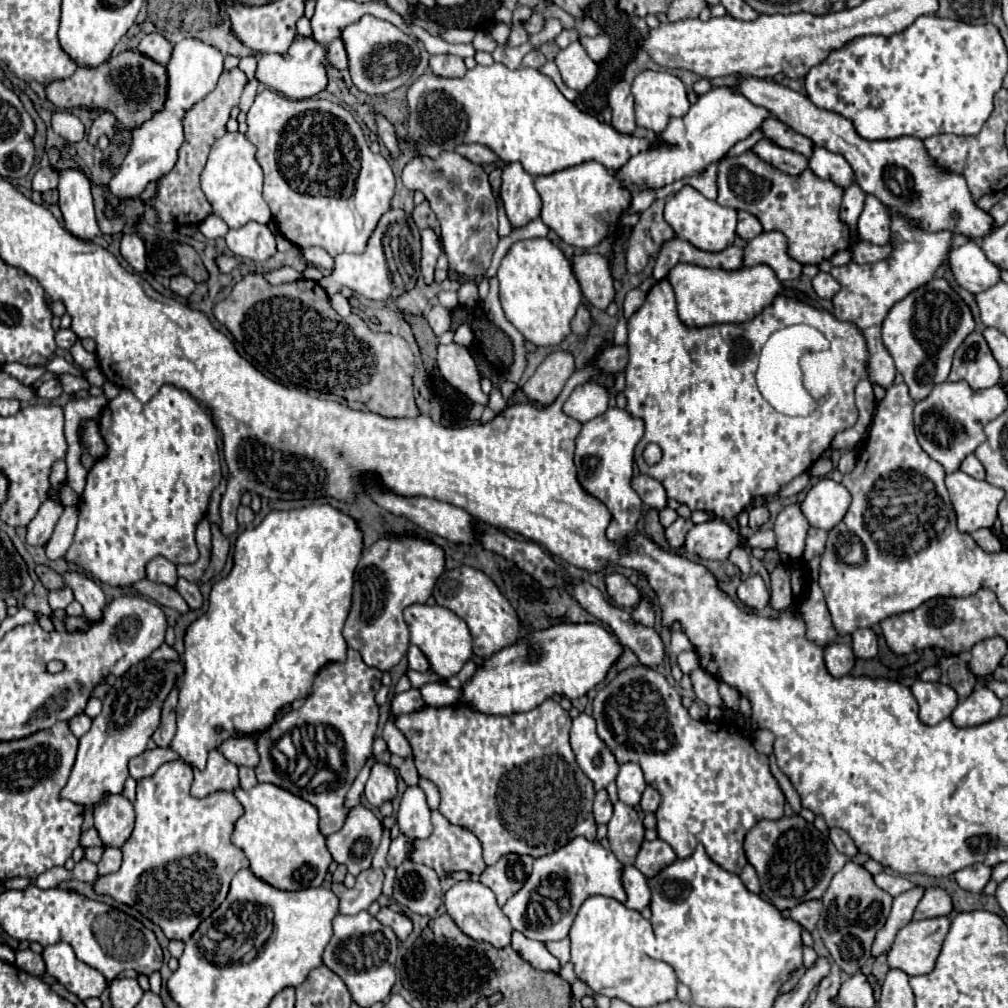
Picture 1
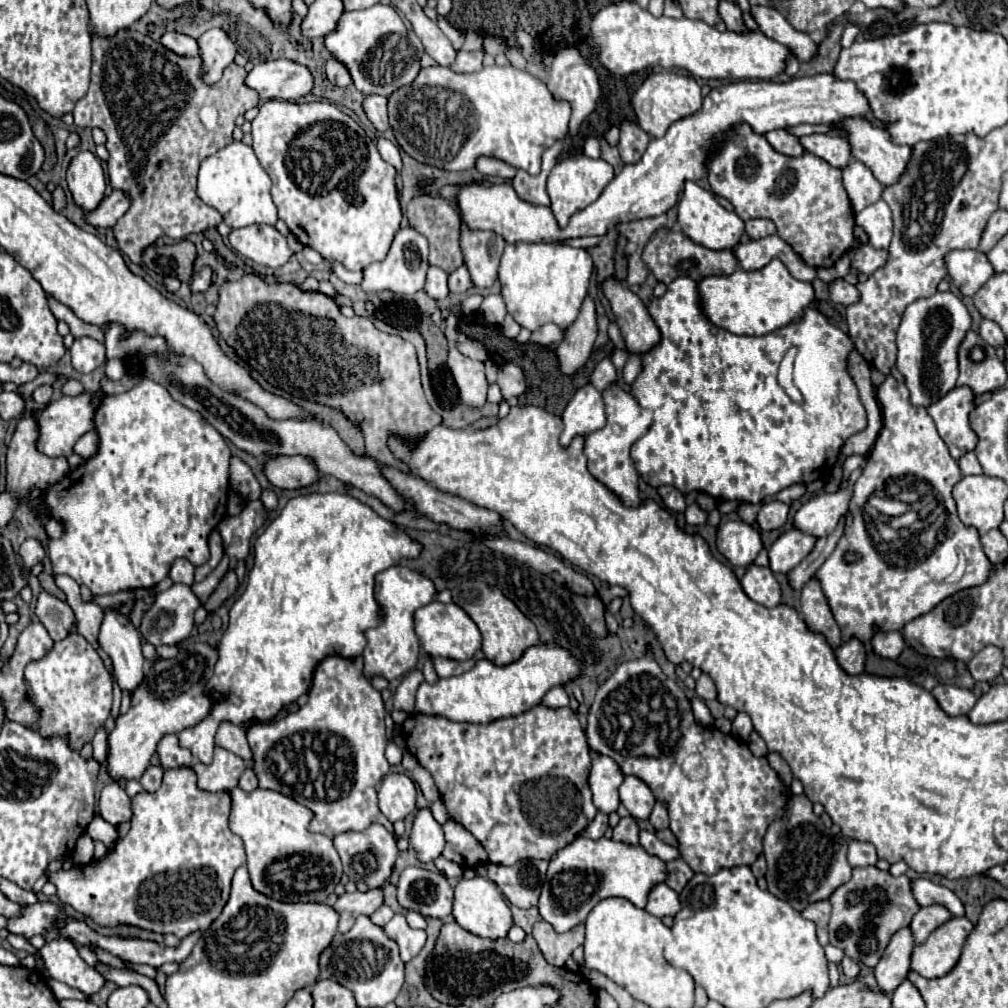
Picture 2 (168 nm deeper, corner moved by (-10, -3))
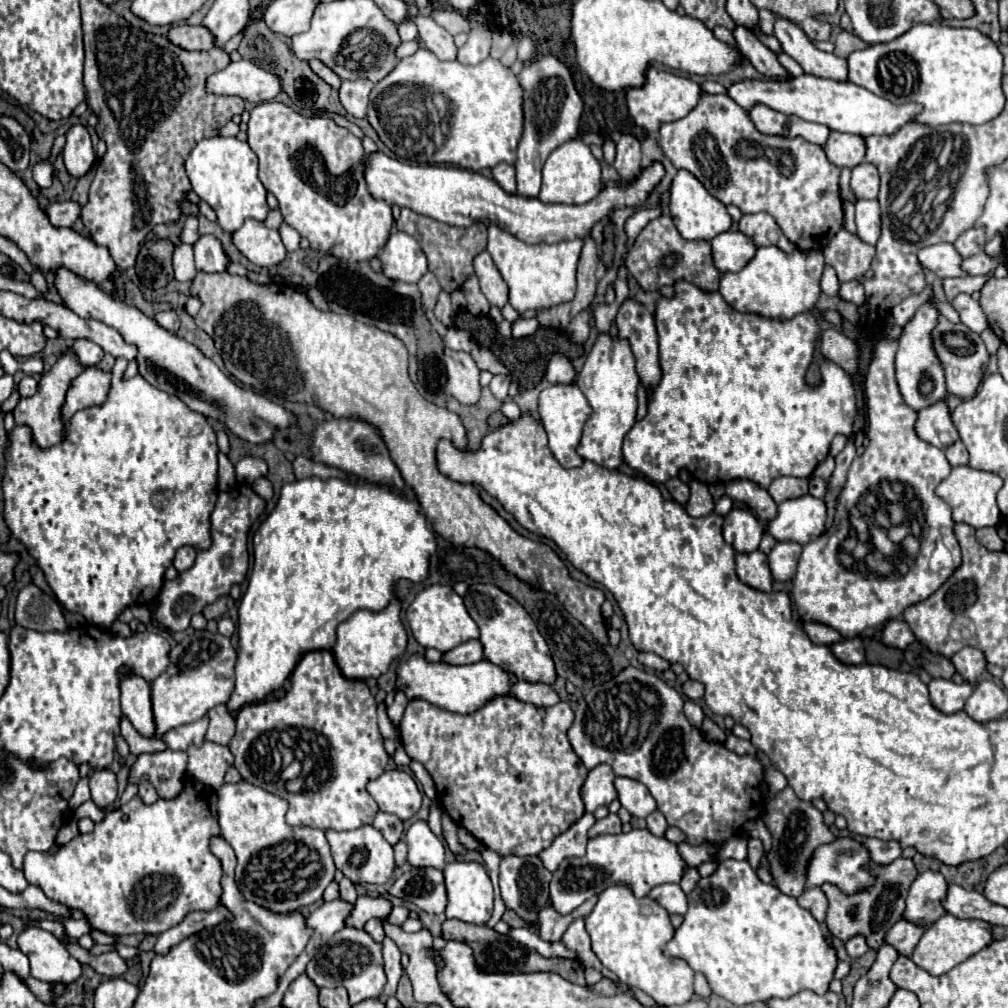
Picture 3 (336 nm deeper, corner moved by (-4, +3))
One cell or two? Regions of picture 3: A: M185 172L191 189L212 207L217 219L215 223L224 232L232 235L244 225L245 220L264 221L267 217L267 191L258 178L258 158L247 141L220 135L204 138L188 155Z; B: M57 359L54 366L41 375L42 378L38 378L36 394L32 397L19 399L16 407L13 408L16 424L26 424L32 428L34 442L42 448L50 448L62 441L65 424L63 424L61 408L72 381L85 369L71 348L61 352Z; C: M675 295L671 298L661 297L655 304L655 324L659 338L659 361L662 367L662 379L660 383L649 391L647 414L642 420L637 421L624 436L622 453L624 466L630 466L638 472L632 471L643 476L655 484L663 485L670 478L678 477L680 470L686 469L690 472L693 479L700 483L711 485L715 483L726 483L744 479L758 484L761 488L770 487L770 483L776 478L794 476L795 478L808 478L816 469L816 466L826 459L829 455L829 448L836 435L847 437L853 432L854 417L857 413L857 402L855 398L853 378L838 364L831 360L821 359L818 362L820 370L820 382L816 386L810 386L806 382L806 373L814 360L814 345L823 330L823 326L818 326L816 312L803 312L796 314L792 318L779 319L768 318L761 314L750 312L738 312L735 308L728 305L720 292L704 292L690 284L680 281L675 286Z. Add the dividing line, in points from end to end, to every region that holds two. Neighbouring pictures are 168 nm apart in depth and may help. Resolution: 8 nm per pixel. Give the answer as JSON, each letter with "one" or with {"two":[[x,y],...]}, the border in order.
{"A":"one","B":"one","C":"one"}

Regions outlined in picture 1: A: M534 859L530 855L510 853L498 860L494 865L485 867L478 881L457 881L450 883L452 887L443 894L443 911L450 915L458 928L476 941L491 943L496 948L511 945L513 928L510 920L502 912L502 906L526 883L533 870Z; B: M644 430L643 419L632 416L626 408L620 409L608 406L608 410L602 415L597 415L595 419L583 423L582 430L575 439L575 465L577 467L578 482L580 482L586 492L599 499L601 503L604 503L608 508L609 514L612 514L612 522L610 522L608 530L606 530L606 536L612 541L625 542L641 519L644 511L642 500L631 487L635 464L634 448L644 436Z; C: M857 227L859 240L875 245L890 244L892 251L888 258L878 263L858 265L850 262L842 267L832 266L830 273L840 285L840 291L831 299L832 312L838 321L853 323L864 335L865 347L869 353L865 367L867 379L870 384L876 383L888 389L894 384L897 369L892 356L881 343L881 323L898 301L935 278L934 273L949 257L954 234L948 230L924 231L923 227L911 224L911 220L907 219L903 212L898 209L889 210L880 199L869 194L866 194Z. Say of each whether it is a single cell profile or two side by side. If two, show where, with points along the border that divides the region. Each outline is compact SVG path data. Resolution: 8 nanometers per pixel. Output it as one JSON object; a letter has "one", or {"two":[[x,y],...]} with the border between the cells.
{"A":{"two":[[478,880],[491,890],[500,907]]},"B":"one","C":{"two":[[889,210],[890,227],[889,243]]}}

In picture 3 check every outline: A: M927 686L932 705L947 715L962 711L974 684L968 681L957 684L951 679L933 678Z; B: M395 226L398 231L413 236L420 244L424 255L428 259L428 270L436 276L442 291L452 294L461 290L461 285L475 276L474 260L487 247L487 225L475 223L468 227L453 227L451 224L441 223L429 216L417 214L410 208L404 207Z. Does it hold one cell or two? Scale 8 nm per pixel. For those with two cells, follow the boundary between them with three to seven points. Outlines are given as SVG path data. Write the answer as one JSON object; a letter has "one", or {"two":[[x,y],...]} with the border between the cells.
{"A":"one","B":"one"}

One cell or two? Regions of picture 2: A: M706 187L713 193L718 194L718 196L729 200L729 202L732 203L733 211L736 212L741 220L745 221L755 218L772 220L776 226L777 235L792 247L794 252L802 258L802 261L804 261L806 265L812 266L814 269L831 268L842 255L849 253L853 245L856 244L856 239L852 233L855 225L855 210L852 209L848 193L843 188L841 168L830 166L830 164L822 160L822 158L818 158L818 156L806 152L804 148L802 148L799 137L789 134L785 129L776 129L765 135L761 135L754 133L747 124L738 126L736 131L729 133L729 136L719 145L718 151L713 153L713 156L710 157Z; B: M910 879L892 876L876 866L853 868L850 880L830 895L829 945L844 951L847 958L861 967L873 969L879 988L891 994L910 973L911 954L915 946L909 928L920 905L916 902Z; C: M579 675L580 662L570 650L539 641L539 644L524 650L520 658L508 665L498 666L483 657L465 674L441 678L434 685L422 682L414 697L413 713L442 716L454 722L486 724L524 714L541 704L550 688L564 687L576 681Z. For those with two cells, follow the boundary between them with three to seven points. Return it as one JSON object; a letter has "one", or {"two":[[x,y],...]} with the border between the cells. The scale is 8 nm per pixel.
{"A":{"two":[[765,135],[766,140],[779,153],[797,157],[805,151]]},"B":{"two":[[908,926],[901,927],[889,939],[873,969]]},"C":"one"}

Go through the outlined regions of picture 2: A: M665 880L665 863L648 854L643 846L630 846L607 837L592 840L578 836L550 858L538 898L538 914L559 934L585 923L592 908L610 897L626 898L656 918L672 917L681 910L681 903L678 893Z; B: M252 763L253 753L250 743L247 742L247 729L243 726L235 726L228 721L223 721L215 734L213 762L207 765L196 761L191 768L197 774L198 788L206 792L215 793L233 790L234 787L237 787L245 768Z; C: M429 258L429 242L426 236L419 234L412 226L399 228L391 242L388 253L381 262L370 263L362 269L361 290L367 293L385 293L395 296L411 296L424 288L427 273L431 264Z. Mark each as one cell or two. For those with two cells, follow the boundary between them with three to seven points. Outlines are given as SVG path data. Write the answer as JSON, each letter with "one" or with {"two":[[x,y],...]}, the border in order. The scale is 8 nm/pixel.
{"A":{"two":[[664,882],[661,881],[655,884],[649,890],[645,908]]},"B":{"two":[[215,747],[220,746],[232,751],[247,764]]},"C":"one"}

